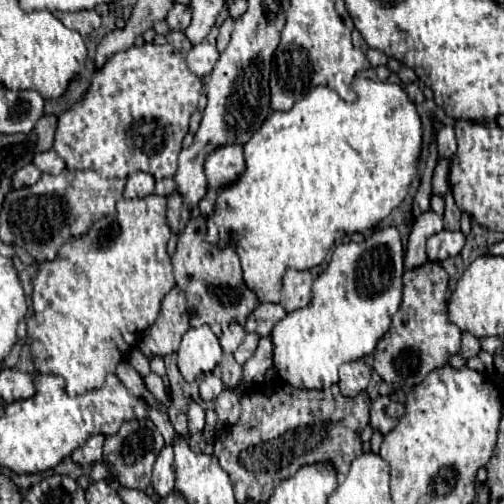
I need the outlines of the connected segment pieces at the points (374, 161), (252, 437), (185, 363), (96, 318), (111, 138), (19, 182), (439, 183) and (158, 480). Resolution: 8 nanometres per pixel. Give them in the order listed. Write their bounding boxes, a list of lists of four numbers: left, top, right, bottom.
[[207,77,423,303],[215,379,371,503],[177,325,223,383],[27,195,175,395],[53,43,201,179],[13,163,41,189],[433,159,449,197],[153,445,175,497]]

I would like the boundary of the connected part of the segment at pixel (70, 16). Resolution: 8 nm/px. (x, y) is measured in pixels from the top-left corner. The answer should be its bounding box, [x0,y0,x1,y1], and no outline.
[55,11,101,37]

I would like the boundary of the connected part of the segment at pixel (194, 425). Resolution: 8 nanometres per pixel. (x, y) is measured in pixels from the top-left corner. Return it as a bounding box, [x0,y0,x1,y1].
[187,399,205,435]

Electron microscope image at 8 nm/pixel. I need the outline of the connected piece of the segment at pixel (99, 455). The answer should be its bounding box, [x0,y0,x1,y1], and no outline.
[71,435,105,467]

